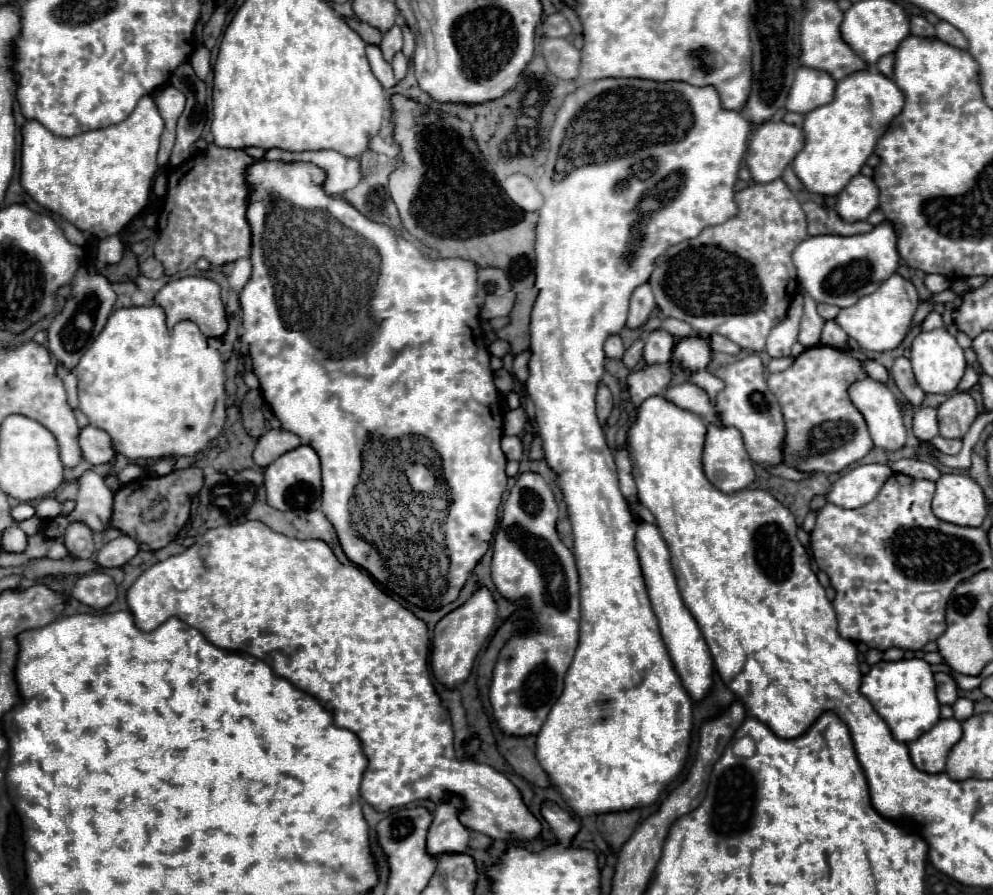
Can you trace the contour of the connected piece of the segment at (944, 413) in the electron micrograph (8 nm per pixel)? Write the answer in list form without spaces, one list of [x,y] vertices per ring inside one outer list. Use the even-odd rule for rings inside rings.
[[[955,393],[937,407],[939,435],[945,439],[963,439],[977,417],[975,401],[969,393]]]

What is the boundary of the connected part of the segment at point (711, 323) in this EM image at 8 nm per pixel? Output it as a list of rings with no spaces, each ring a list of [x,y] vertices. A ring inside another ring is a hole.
[[[775,179],[765,185],[751,185],[735,193],[739,207],[737,215],[721,225],[705,227],[699,237],[669,247],[655,261],[653,269],[653,295],[665,317],[675,317],[689,323],[703,335],[719,333],[741,349],[763,351],[769,331],[781,323],[787,315],[789,301],[797,293],[797,273],[791,261],[793,249],[809,237],[805,213],[797,203],[795,195],[787,189],[783,179]]]

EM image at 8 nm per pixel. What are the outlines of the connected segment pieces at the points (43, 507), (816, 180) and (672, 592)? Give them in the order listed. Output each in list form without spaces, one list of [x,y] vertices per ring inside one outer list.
[[[41,499],[37,505],[37,515],[43,519],[53,519],[61,511],[61,503],[57,499]]]
[[[863,69],[863,71],[855,71],[847,75],[845,79],[839,79],[835,87],[835,99],[829,105],[817,107],[805,115],[805,123],[803,123],[805,145],[793,159],[793,171],[801,179],[805,189],[817,195],[835,195],[843,191],[849,179],[861,171],[867,157],[873,153],[877,139],[885,133],[885,127],[889,127],[889,123],[901,113],[903,103],[905,99],[899,87],[889,77],[881,75],[879,71]]]
[[[639,521],[637,533],[635,533],[635,549],[639,555],[647,593],[649,593],[653,611],[659,619],[661,637],[663,637],[663,643],[667,647],[667,653],[671,657],[671,663],[673,663],[683,687],[691,695],[691,699],[703,701],[711,693],[711,687],[713,687],[713,659],[711,659],[709,647],[707,647],[695,619],[691,617],[691,613],[687,611],[687,607],[681,601],[681,595],[677,589],[677,579],[675,579],[671,563],[669,563],[669,549],[661,537],[659,527],[653,523]]]

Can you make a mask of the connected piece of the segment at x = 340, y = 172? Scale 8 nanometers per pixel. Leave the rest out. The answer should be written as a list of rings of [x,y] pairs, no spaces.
[[[269,149],[265,159],[273,161],[309,161],[317,163],[317,167],[325,167],[329,179],[325,181],[325,191],[329,195],[343,195],[353,189],[361,181],[361,163],[359,159],[345,157],[337,151],[301,151],[291,153],[283,149]]]

